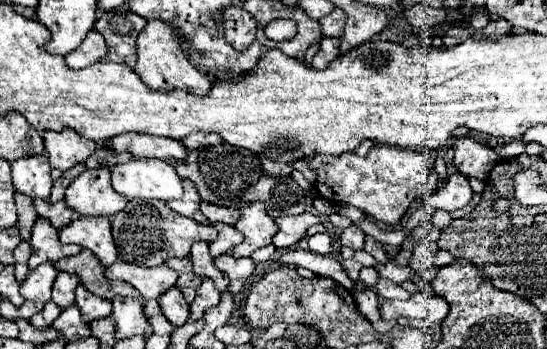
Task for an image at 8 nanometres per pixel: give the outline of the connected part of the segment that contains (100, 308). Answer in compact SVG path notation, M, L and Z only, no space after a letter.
M83 284L77 286L77 300L75 302L77 302L85 322L91 322L95 318L105 318L111 314L111 300L91 294Z

